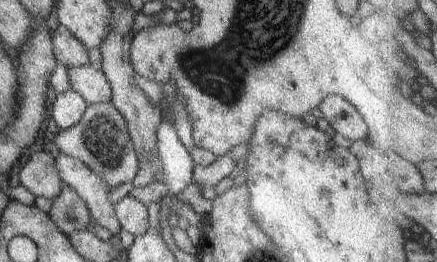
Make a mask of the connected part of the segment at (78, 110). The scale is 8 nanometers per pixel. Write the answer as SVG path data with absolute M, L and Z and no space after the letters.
M70 90L57 95L51 106L51 116L59 128L69 129L79 123L88 106L80 95Z

